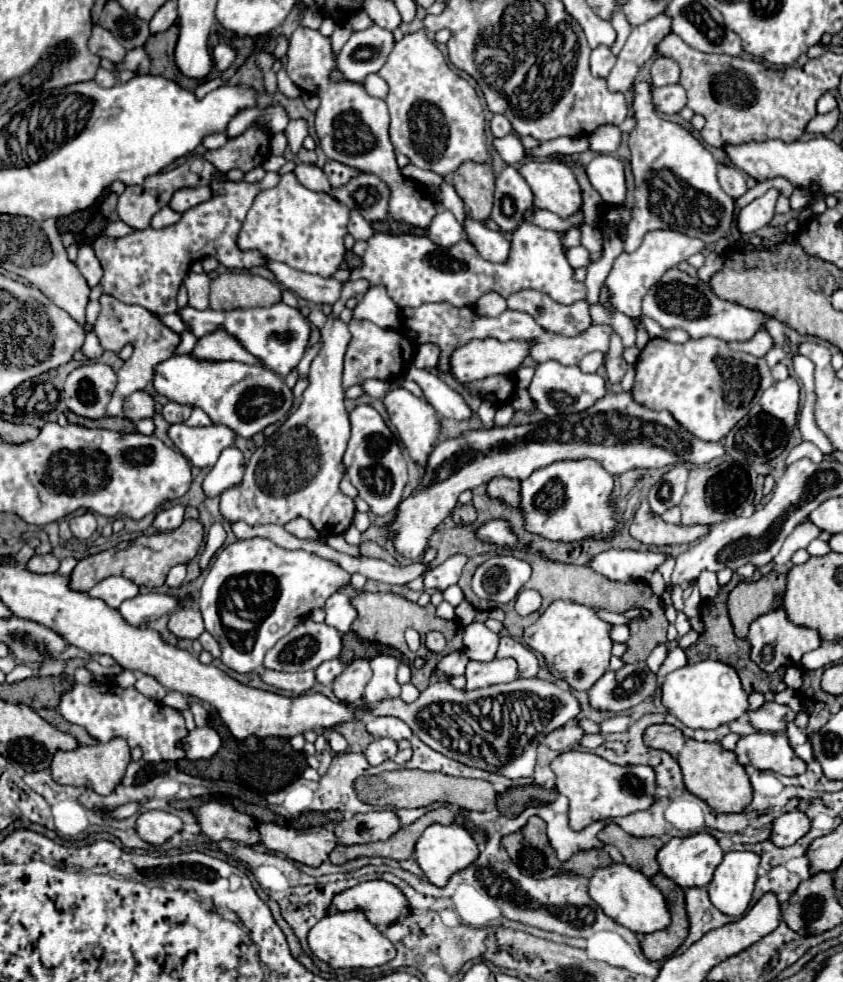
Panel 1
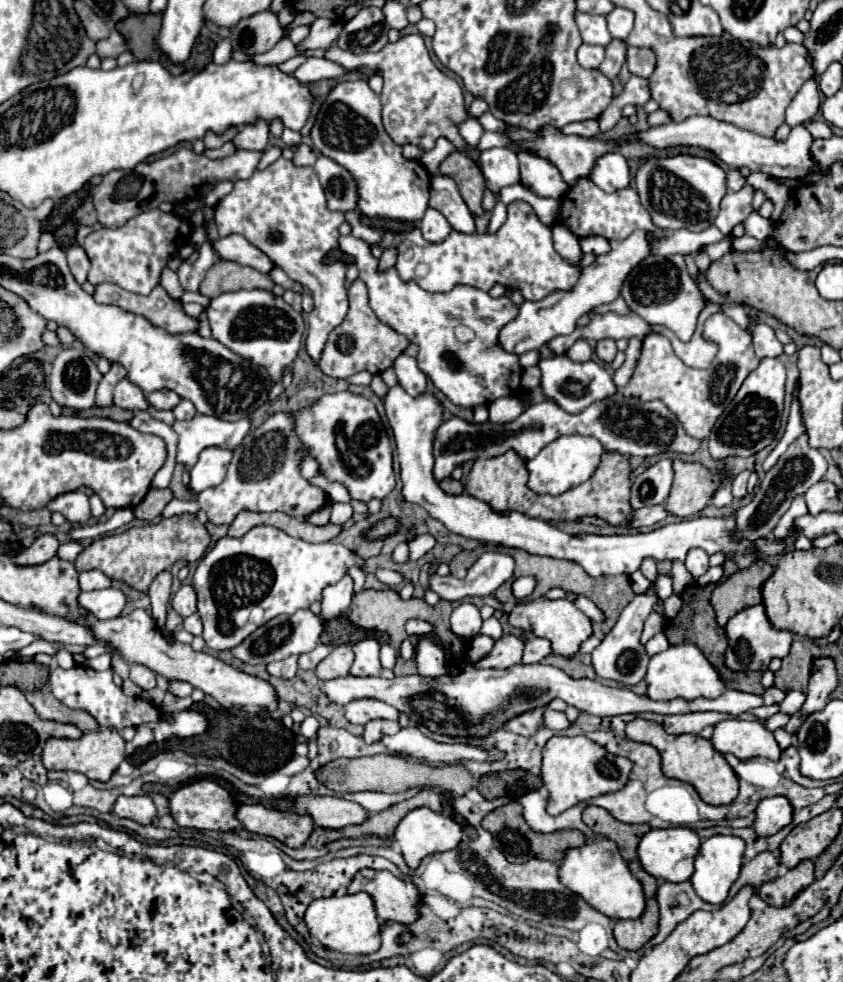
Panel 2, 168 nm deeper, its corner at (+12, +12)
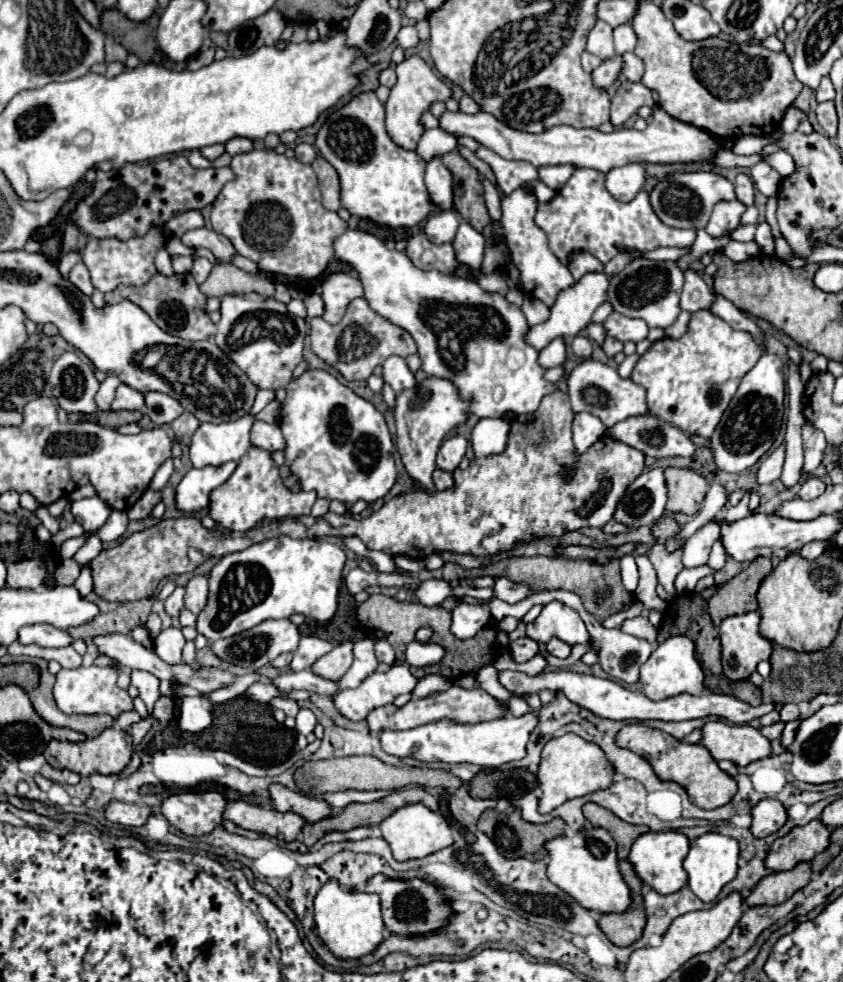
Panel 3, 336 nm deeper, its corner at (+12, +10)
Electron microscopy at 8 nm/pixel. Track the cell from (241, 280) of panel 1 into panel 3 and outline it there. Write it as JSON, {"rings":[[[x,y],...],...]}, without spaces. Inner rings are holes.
{"rings":[[[220,262],[212,268],[210,276],[204,284],[200,284],[200,290],[206,296],[218,296],[224,294],[242,294],[242,292],[258,292],[262,296],[274,296],[274,282],[262,274],[248,274],[228,262]]]}

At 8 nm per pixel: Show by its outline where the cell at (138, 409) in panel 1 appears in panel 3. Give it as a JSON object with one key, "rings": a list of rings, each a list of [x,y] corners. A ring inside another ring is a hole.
{"rings":[[[120,384],[116,390],[116,398],[112,402],[112,410],[142,410],[142,408],[144,408],[144,396],[134,388]]]}

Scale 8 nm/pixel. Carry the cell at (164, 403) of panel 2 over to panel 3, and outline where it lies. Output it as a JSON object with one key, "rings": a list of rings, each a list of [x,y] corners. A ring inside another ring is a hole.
{"rings":[[[148,392],[148,394],[144,394],[144,398],[146,398],[146,416],[158,426],[170,424],[184,412],[180,402],[168,394]]]}

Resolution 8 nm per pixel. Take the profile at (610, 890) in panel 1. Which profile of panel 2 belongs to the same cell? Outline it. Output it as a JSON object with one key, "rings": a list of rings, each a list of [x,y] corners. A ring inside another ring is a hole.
{"rings":[[[598,838],[582,848],[566,850],[560,866],[560,880],[572,892],[580,894],[592,908],[610,916],[612,920],[636,920],[644,914],[644,888],[640,880],[628,872],[626,860],[620,856],[616,844],[608,838]]]}

